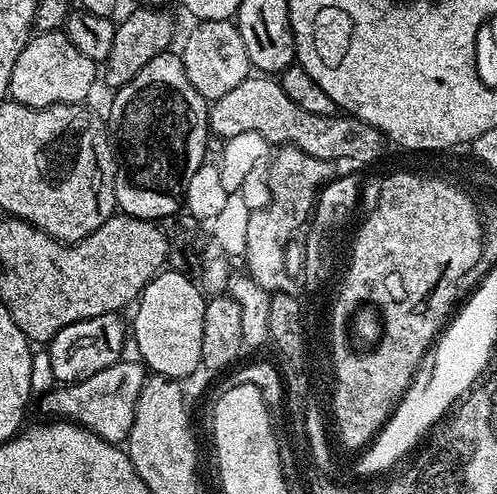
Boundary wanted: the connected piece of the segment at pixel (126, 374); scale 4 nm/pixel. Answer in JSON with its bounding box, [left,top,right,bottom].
[40,361,146,445]

